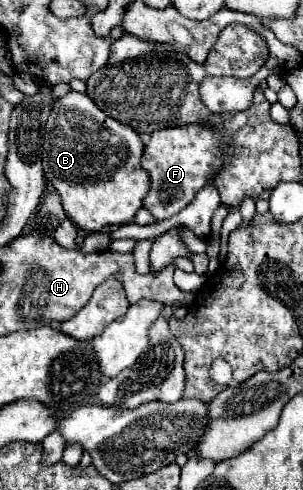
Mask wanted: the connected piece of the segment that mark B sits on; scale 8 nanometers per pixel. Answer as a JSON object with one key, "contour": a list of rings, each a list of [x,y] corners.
{"contour":[[[70,91],[68,95],[56,99],[44,133],[44,177],[62,197],[62,207],[78,229],[102,231],[108,225],[124,225],[134,219],[150,189],[148,173],[140,165],[142,153],[144,143],[140,141],[140,135],[134,129],[128,129],[128,125],[102,113],[86,93]]]}

